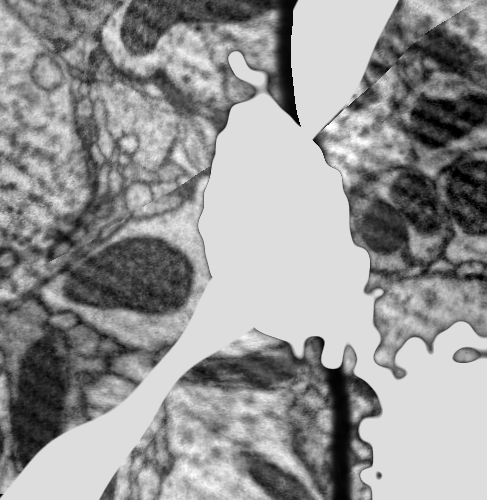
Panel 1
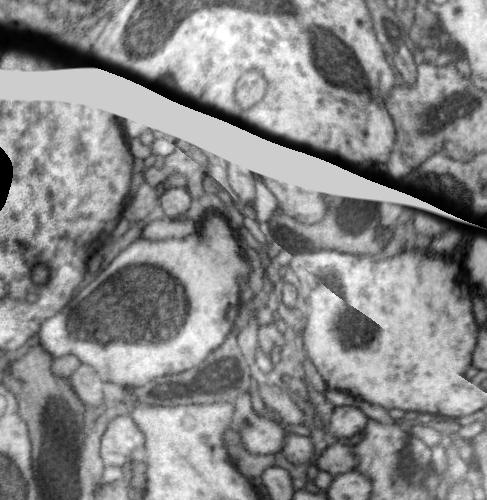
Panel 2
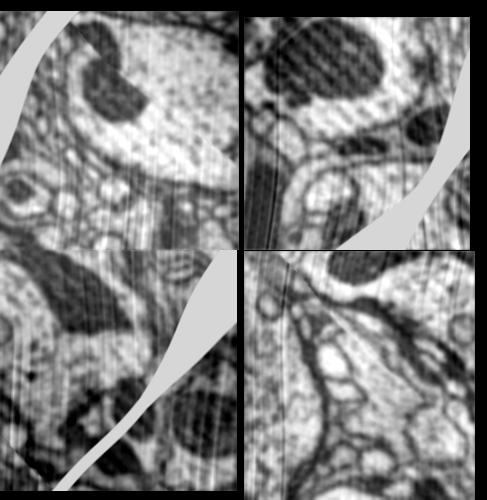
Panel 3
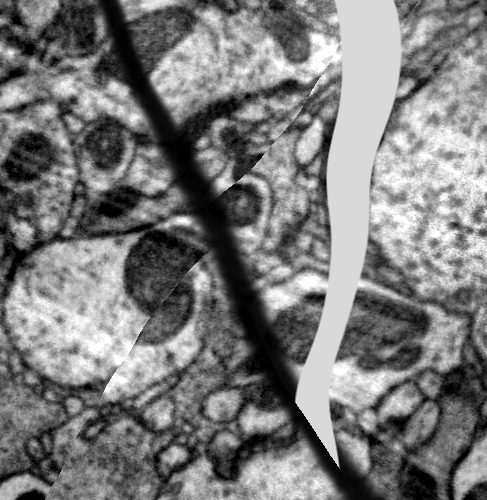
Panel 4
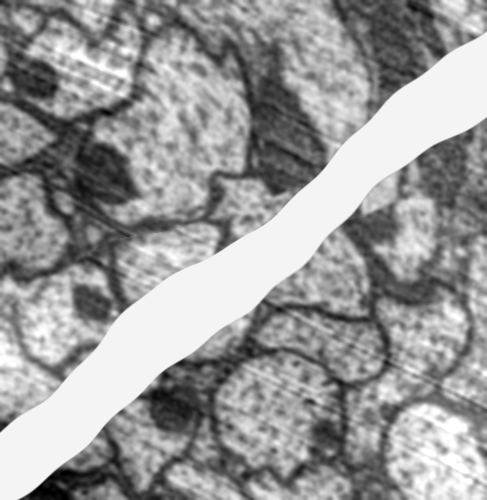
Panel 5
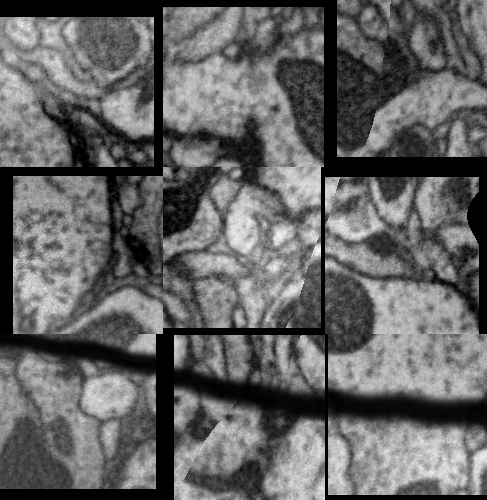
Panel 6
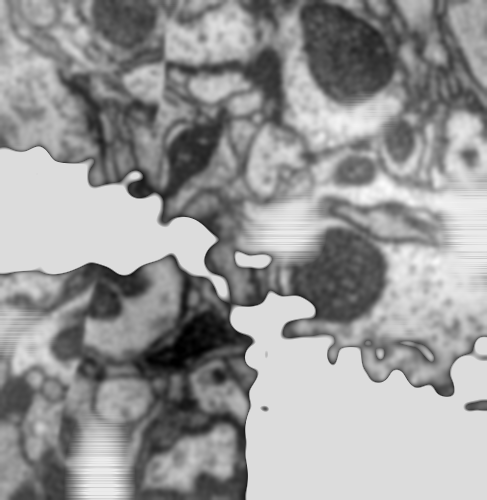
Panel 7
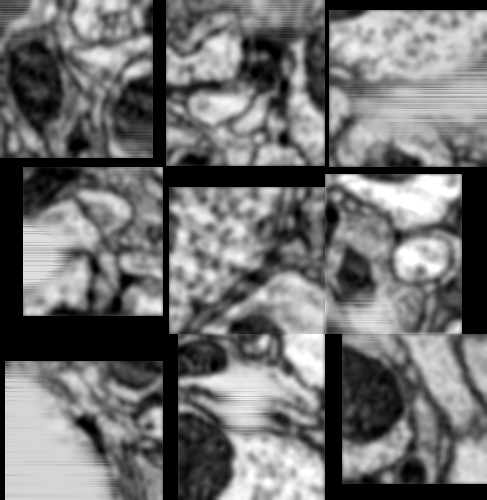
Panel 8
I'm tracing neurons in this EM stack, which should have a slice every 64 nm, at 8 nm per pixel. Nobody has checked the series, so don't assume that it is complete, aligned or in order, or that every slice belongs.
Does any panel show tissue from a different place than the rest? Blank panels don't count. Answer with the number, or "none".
5

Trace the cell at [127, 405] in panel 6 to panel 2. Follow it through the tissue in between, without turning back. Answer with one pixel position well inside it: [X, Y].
[123, 436]

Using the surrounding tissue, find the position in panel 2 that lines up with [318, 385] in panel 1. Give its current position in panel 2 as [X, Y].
[258, 394]

